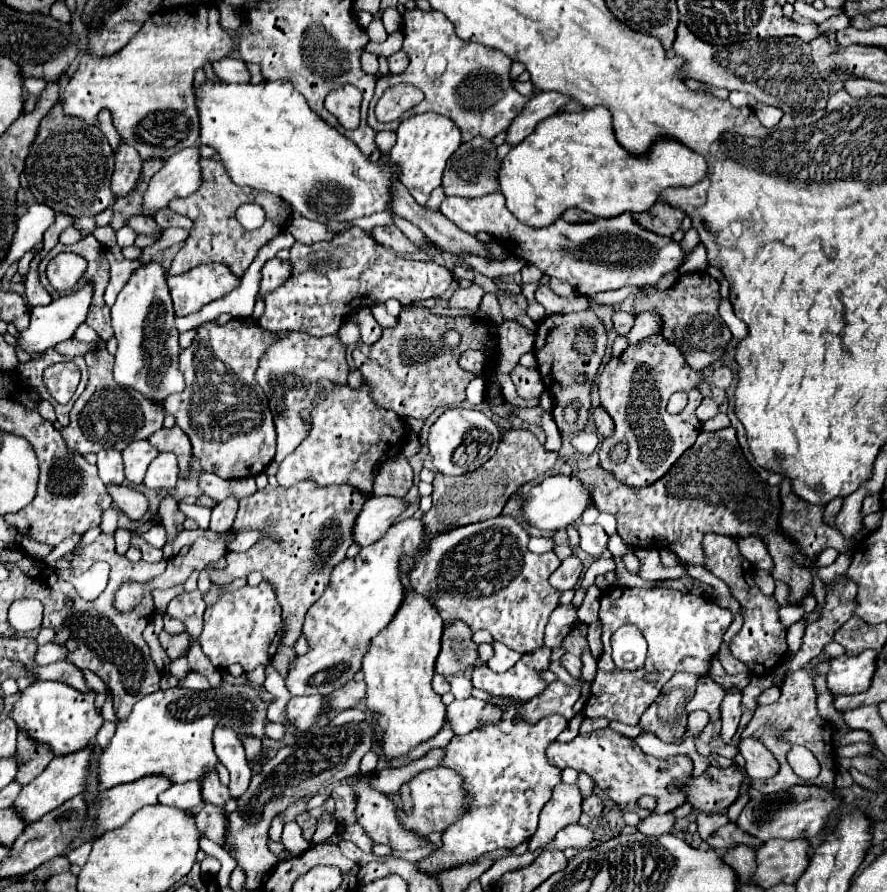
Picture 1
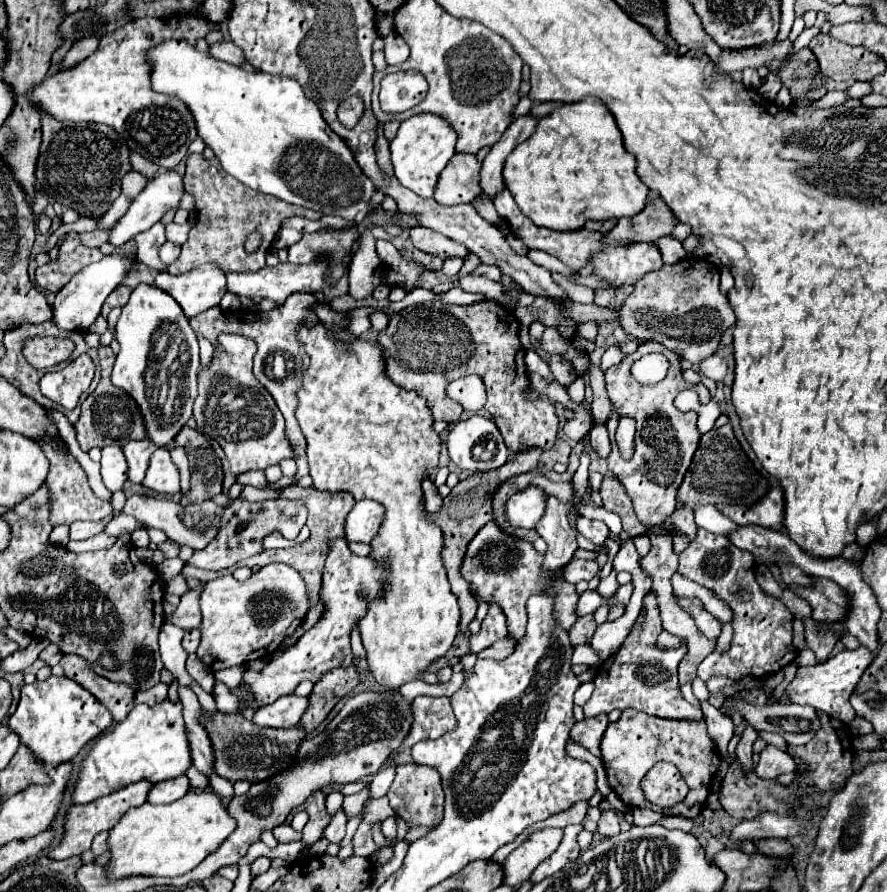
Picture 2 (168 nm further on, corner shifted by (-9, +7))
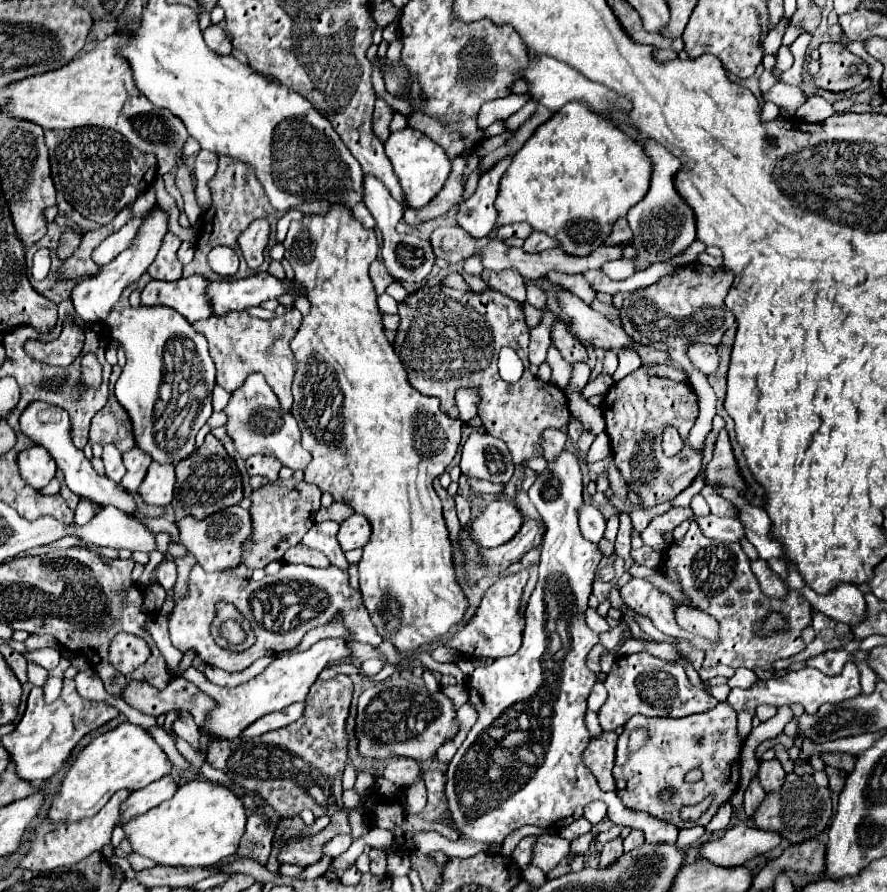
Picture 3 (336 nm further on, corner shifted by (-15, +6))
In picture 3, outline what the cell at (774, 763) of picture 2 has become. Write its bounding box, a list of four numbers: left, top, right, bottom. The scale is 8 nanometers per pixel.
[759,759,787,791]

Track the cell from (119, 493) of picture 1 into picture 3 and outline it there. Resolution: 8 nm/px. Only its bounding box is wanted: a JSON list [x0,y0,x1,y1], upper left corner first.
[175,505,251,573]

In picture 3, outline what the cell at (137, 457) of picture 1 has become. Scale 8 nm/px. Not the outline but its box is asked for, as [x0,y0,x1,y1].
[121,447,151,491]

